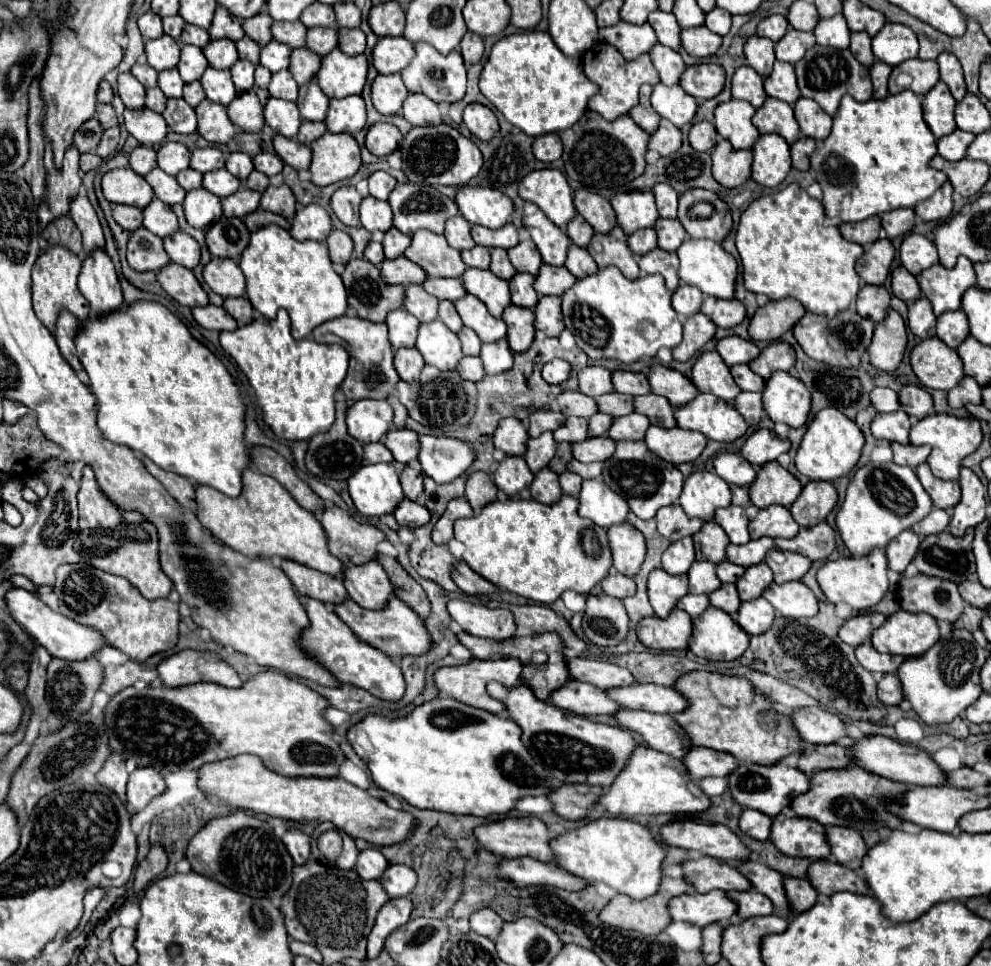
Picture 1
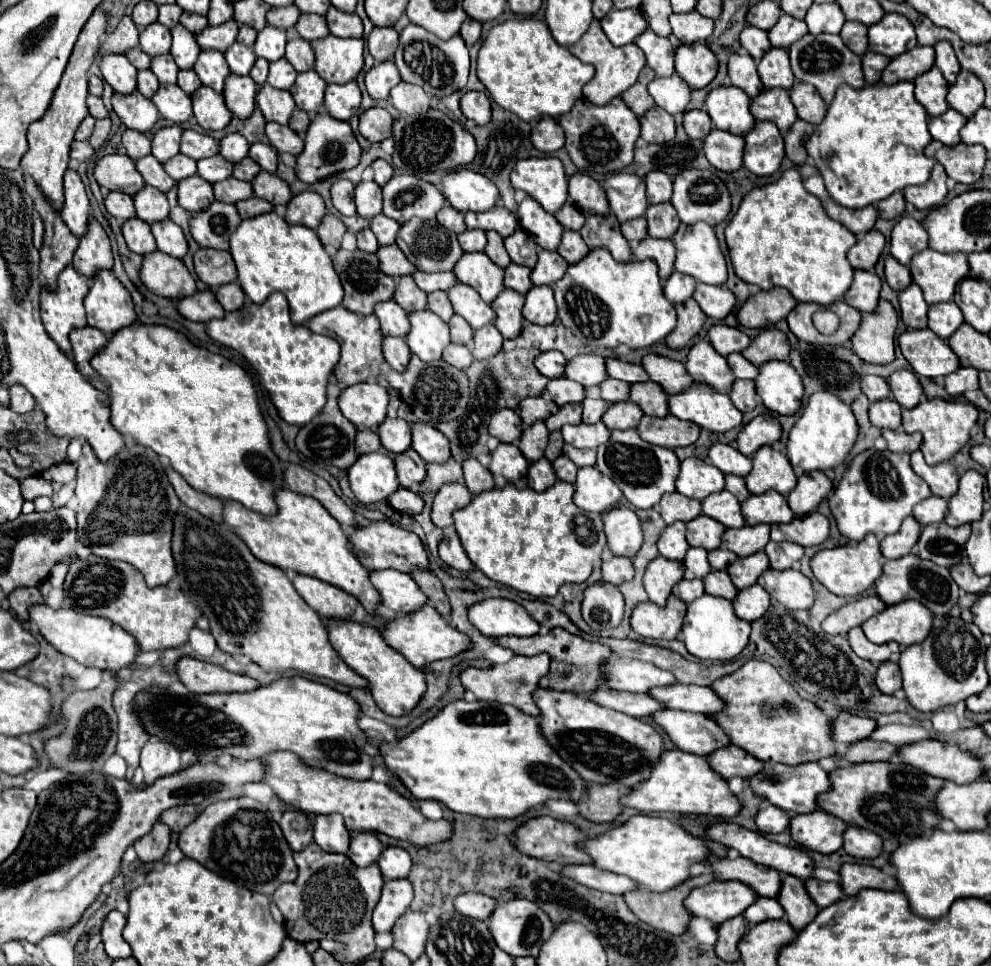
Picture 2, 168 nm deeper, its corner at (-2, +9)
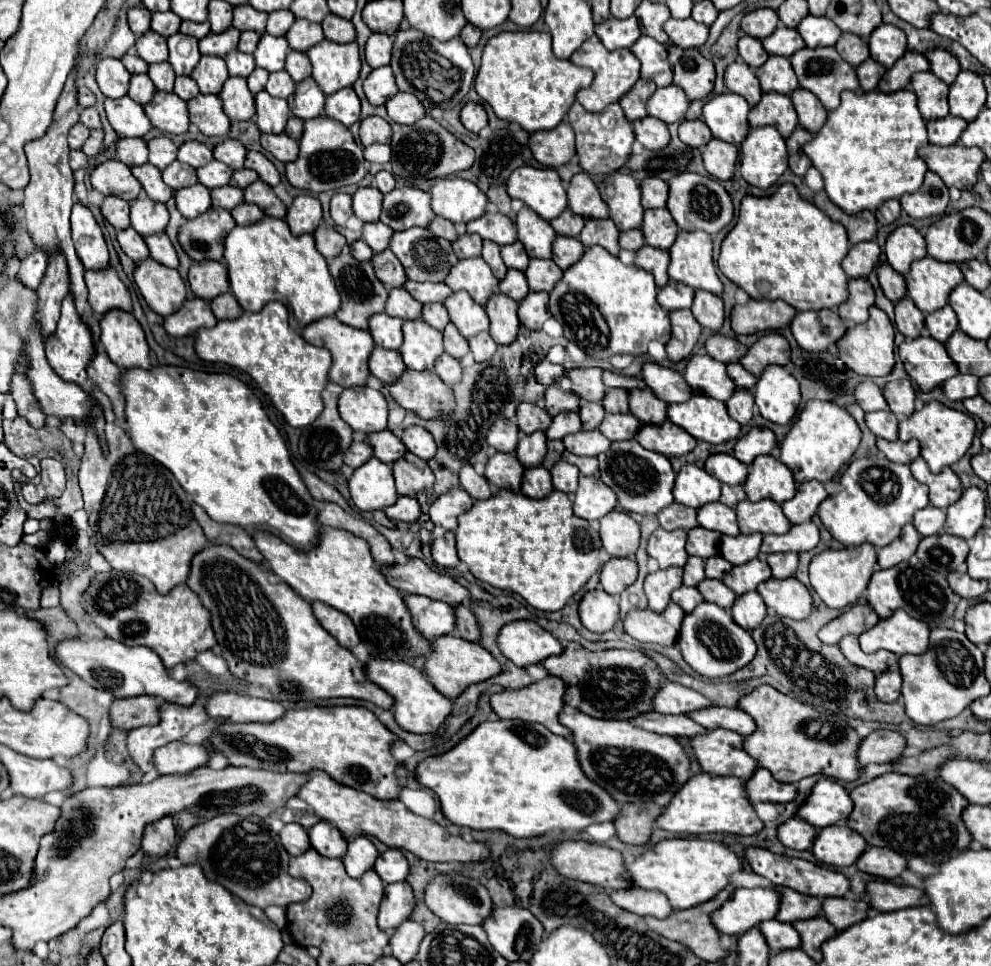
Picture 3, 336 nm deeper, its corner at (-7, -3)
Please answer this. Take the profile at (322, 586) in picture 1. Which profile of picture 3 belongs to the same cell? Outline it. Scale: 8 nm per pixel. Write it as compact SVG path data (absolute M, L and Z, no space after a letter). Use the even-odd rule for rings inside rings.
M312 602L312 610L314 610L314 616L318 618L318 622L322 624L322 628L328 630L344 648L350 650L360 642L360 636L358 636L356 626L350 616L346 616L344 612L336 610L336 608L328 608L322 602Z

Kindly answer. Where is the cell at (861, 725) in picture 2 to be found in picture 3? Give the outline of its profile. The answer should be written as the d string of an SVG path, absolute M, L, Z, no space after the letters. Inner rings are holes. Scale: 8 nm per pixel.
M874 730L870 736L862 738L858 746L858 762L864 766L868 762L890 764L902 754L906 742L894 730Z

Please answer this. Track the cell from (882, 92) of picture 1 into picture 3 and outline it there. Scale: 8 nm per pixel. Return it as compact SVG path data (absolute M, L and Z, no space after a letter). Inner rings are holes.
M868 58L866 62L862 62L862 64L856 68L856 72L858 72L858 78L860 78L860 88L862 88L864 92L872 92L872 90L878 88L878 82L880 82L882 74L886 72L886 68L884 68L882 64L874 62L872 58Z

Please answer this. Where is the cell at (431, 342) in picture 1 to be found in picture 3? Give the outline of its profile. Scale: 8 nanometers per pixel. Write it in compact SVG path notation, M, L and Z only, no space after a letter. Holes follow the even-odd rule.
M422 318L404 322L404 344L400 348L402 360L412 370L432 370L438 356L444 354L442 332L426 324Z

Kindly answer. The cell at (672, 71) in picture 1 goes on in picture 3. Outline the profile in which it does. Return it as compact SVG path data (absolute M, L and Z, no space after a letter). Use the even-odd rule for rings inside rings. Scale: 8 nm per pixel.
M646 34L630 48L636 58L642 62L642 78L652 80L656 86L672 84L672 68L668 64L668 50L664 44L658 44Z

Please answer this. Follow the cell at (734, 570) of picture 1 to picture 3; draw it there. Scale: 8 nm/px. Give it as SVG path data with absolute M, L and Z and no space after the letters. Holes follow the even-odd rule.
M714 556L706 560L706 578L718 578L722 580L724 574L728 574L732 570L732 564L728 560L724 560L722 556Z

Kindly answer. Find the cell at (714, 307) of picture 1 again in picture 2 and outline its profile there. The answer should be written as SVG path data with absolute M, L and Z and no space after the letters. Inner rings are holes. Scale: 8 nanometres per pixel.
M697 284L693 292L693 300L705 312L705 316L723 320L735 306L735 296L725 286L711 286L711 284Z

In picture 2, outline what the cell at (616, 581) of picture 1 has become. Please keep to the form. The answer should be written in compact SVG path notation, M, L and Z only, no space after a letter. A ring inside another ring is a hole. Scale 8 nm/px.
M613 556L611 560L603 562L603 580L611 584L621 584L633 578L633 564L625 556Z

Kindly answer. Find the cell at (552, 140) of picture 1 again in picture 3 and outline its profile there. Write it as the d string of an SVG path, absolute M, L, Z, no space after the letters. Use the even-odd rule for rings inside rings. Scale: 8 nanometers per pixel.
M562 122L552 130L540 130L530 136L530 150L542 166L558 168L576 154L574 130L568 122Z

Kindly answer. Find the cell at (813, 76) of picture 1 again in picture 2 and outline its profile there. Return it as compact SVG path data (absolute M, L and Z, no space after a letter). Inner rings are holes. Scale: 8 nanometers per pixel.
M807 34L789 46L789 56L791 56L791 70L793 70L795 78L799 82L813 84L827 104L833 100L839 84L849 84L853 88L865 86L861 58L857 54L849 52L849 48L843 44L841 36L837 36L837 34L819 34L819 36Z

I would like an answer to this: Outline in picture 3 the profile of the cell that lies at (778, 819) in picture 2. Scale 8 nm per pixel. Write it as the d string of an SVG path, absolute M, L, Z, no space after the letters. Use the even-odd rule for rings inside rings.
M790 818L790 820L786 820L786 822L782 822L778 826L776 836L788 848L808 850L812 846L812 840L816 836L816 830L814 830L814 826L806 824L800 818Z

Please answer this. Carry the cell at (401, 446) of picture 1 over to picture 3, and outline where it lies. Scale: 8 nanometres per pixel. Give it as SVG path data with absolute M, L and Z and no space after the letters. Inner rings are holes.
M382 430L382 432L372 432L368 434L368 442L374 448L374 456L386 464L392 464L400 458L404 458L404 454L408 452L404 442L392 434L390 430Z

